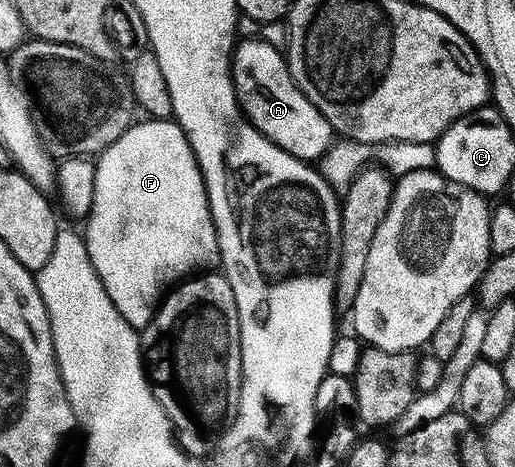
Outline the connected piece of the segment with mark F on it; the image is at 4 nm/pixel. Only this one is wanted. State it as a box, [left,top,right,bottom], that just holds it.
[86,119,220,333]

